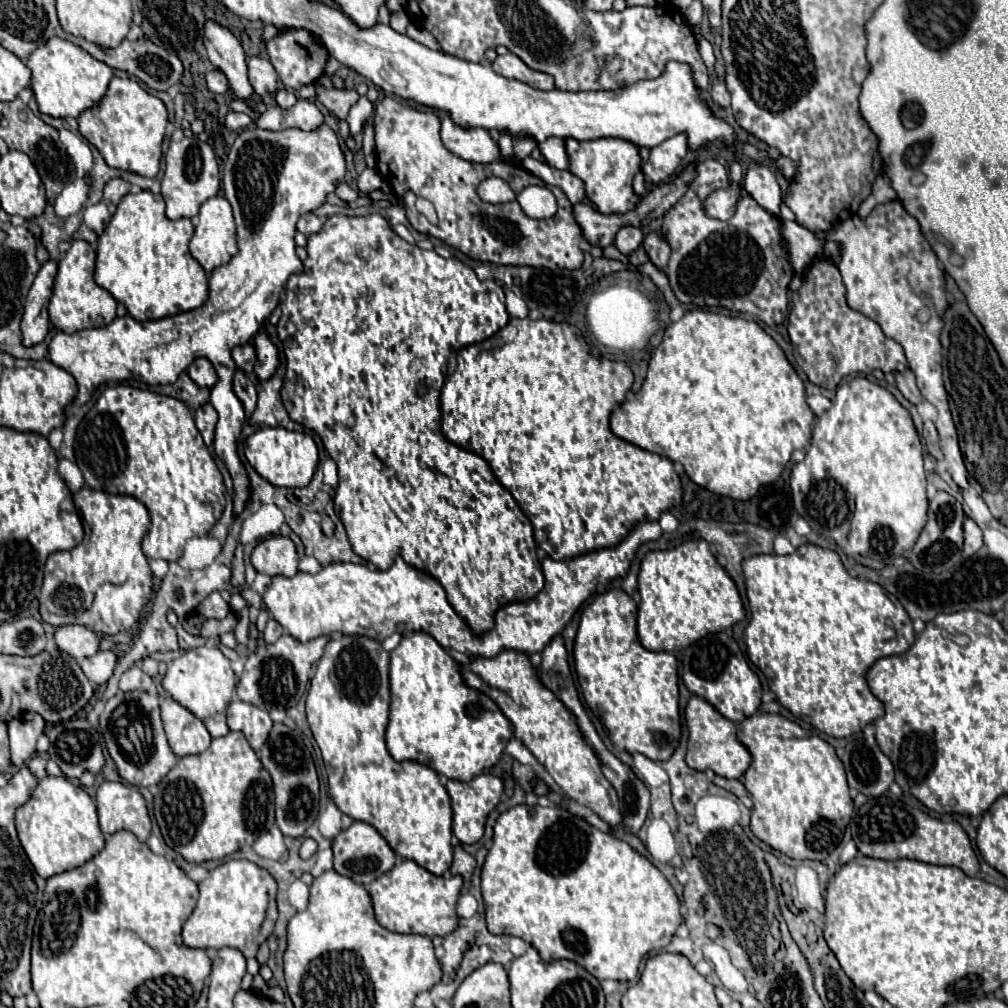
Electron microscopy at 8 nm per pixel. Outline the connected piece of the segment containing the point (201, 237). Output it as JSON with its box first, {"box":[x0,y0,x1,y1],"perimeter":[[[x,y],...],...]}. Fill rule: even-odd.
{"box":[190,196,238,274],"perimeter":[[[214,196],[202,204],[190,252],[208,274],[238,252],[232,208],[224,196]]]}

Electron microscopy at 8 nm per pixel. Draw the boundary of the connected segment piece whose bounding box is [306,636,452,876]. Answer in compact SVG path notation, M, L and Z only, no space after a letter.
M366 636L330 640L310 678L308 724L322 750L330 796L338 810L376 826L396 854L442 876L452 864L450 796L430 766L416 760L396 762L386 750L388 666L390 654L378 640Z

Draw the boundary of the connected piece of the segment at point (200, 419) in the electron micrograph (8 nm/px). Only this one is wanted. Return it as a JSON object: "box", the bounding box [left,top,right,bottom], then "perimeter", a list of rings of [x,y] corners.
{"box":[194,404,218,446],"perimeter":[[[204,404],[202,408],[196,410],[194,420],[196,420],[196,426],[198,426],[204,442],[210,446],[214,442],[214,428],[216,428],[216,422],[218,422],[216,410],[210,404]]]}

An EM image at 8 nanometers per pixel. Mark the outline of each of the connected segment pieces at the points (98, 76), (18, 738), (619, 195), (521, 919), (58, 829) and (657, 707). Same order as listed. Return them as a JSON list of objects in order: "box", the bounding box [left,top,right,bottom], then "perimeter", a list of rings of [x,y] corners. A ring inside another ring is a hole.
[{"box":[26,38,114,118],"perimeter":[[[50,38],[46,46],[34,50],[26,60],[26,66],[32,70],[32,90],[40,112],[54,118],[78,118],[84,110],[94,108],[104,98],[114,76],[110,66],[62,38]]]},{"box":[8,714,44,768],"perimeter":[[[26,714],[8,722],[12,764],[22,768],[36,752],[36,740],[44,732],[44,718],[40,714]]]},{"box":[566,138,640,214],"perimeter":[[[598,138],[590,142],[566,140],[566,152],[570,158],[568,170],[586,184],[586,198],[602,214],[626,214],[630,212],[638,196],[632,190],[632,178],[640,170],[638,148],[620,138]]]},{"box":[482,804,684,980],"perimeter":[[[520,804],[520,806],[506,810],[504,814],[500,814],[500,818],[494,824],[494,844],[488,850],[488,856],[486,856],[486,862],[482,868],[482,896],[484,896],[484,904],[486,904],[488,930],[492,934],[510,934],[510,936],[518,936],[518,938],[526,940],[528,944],[532,944],[538,950],[542,960],[562,960],[562,958],[574,960],[576,964],[586,968],[598,980],[606,980],[606,978],[634,980],[638,976],[638,964],[642,962],[642,958],[650,950],[664,948],[672,940],[674,932],[678,930],[678,926],[684,920],[680,914],[680,900],[678,900],[674,888],[648,858],[644,858],[630,844],[614,838],[612,834],[594,828],[590,822],[586,822],[578,816],[572,816],[562,806],[544,808],[540,804],[536,804],[536,806]]]},{"box":[16,776,104,878],"perimeter":[[[46,776],[38,782],[30,800],[16,812],[16,830],[26,856],[42,878],[82,866],[104,848],[94,798],[80,786],[74,786],[66,776]]]},{"box":[574,590,682,762],"perimeter":[[[608,590],[594,598],[580,616],[580,626],[574,640],[574,666],[586,704],[598,714],[610,734],[610,742],[630,754],[638,752],[654,762],[668,760],[680,744],[682,724],[678,706],[678,662],[668,652],[646,650],[636,634],[636,602],[624,590]]]}]

